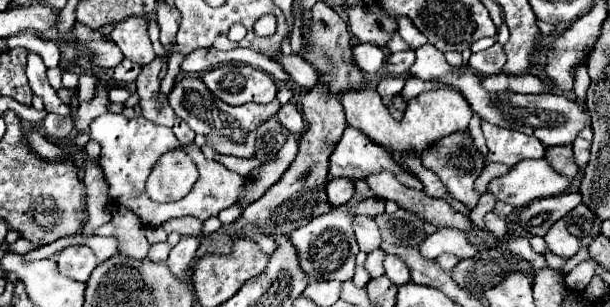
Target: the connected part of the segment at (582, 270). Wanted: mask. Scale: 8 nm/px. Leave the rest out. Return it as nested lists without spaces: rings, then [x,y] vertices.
[[[588,259],[588,261],[580,263],[576,269],[572,269],[568,275],[564,275],[564,281],[568,283],[568,287],[572,291],[584,291],[586,285],[590,283],[592,275],[594,275],[594,261]]]

